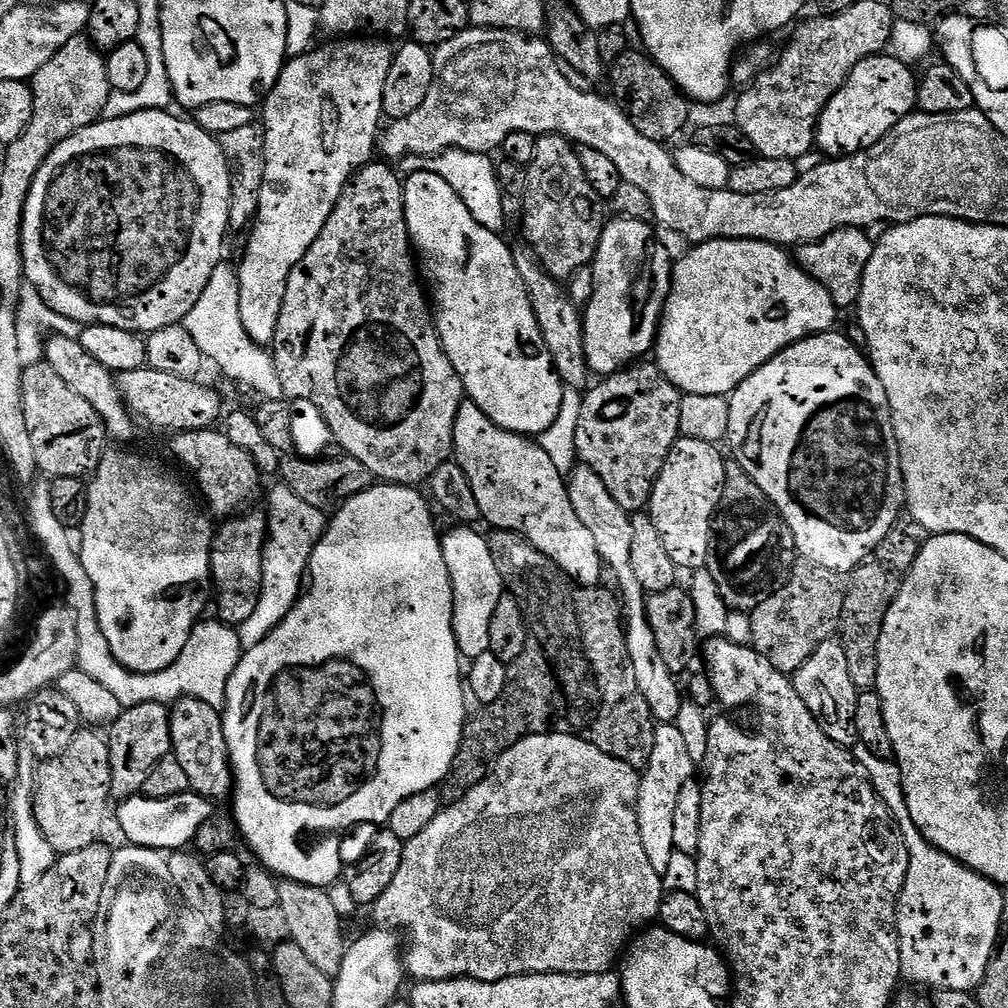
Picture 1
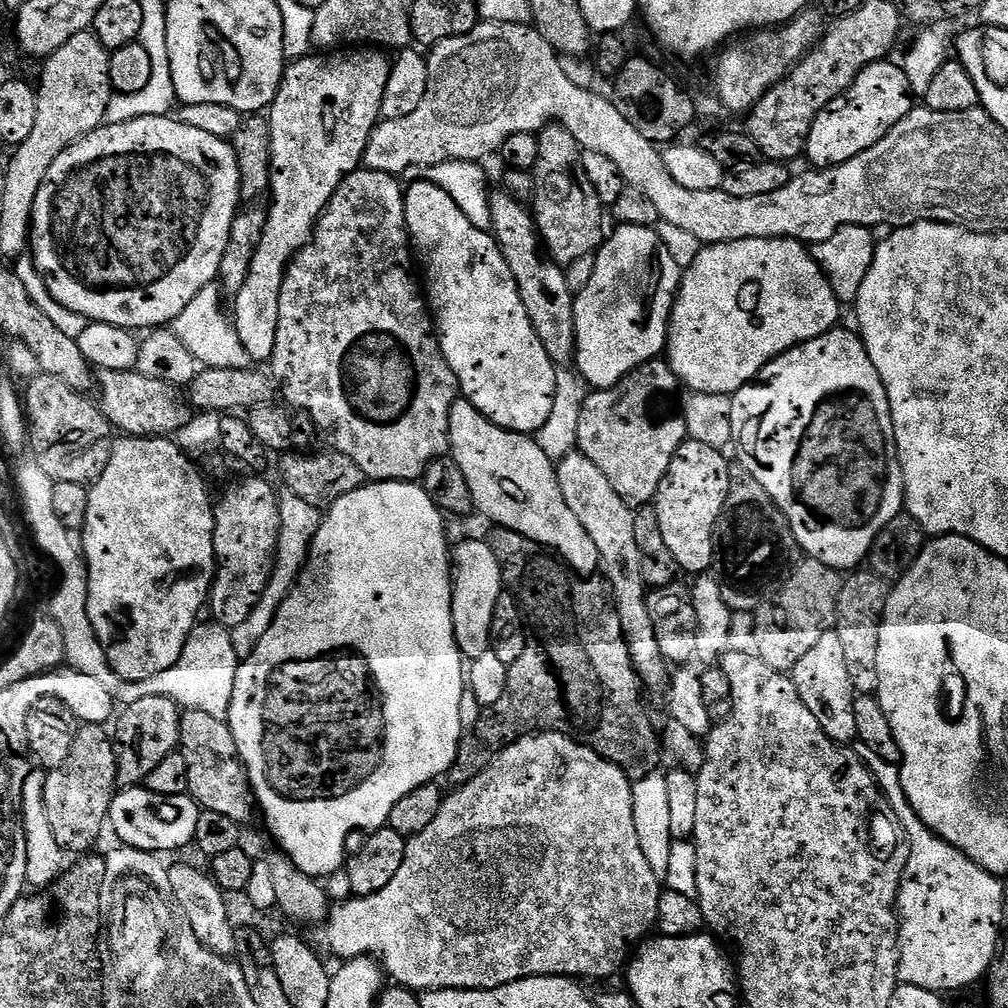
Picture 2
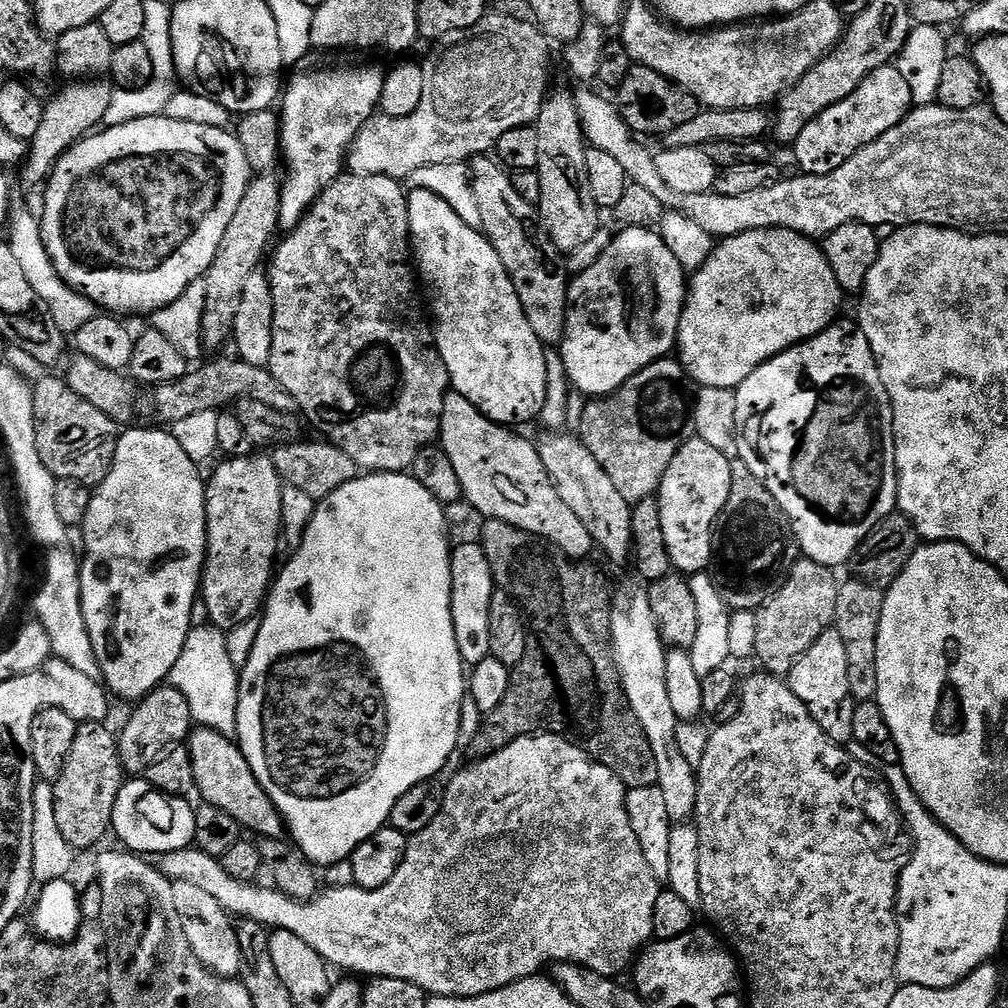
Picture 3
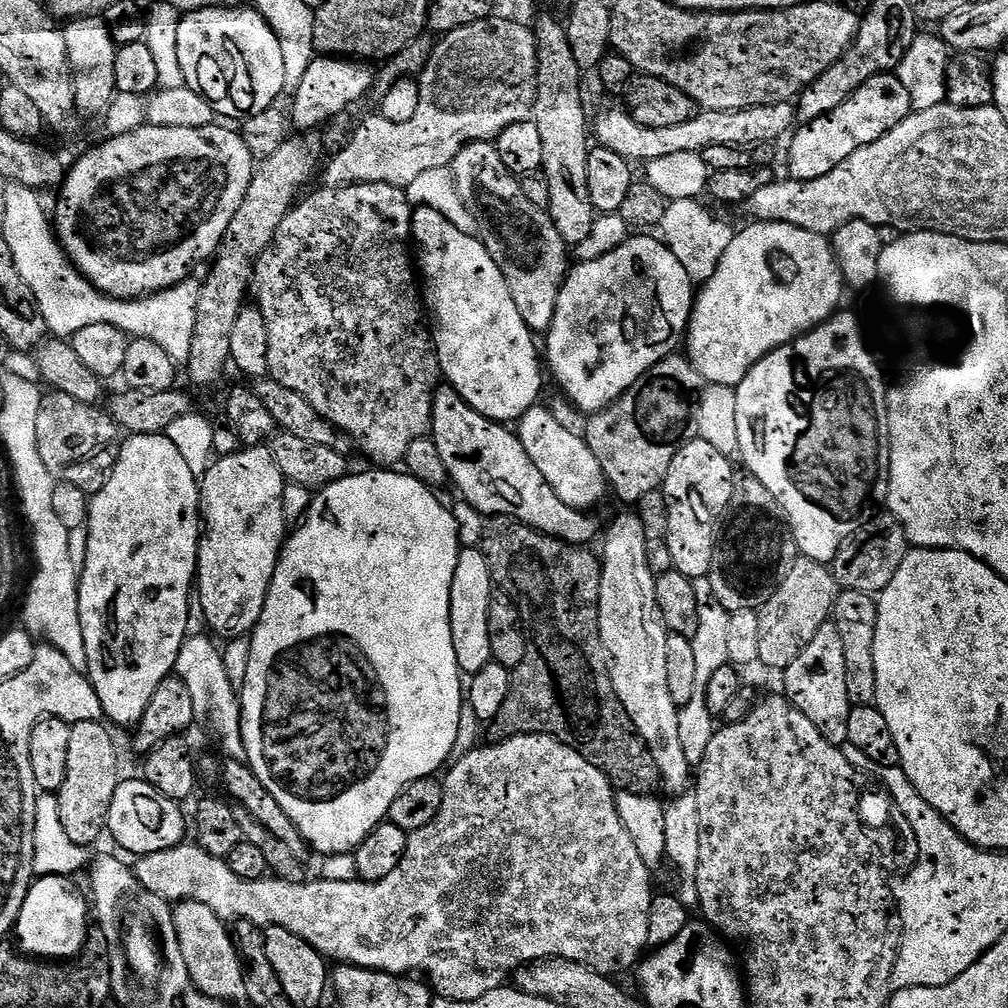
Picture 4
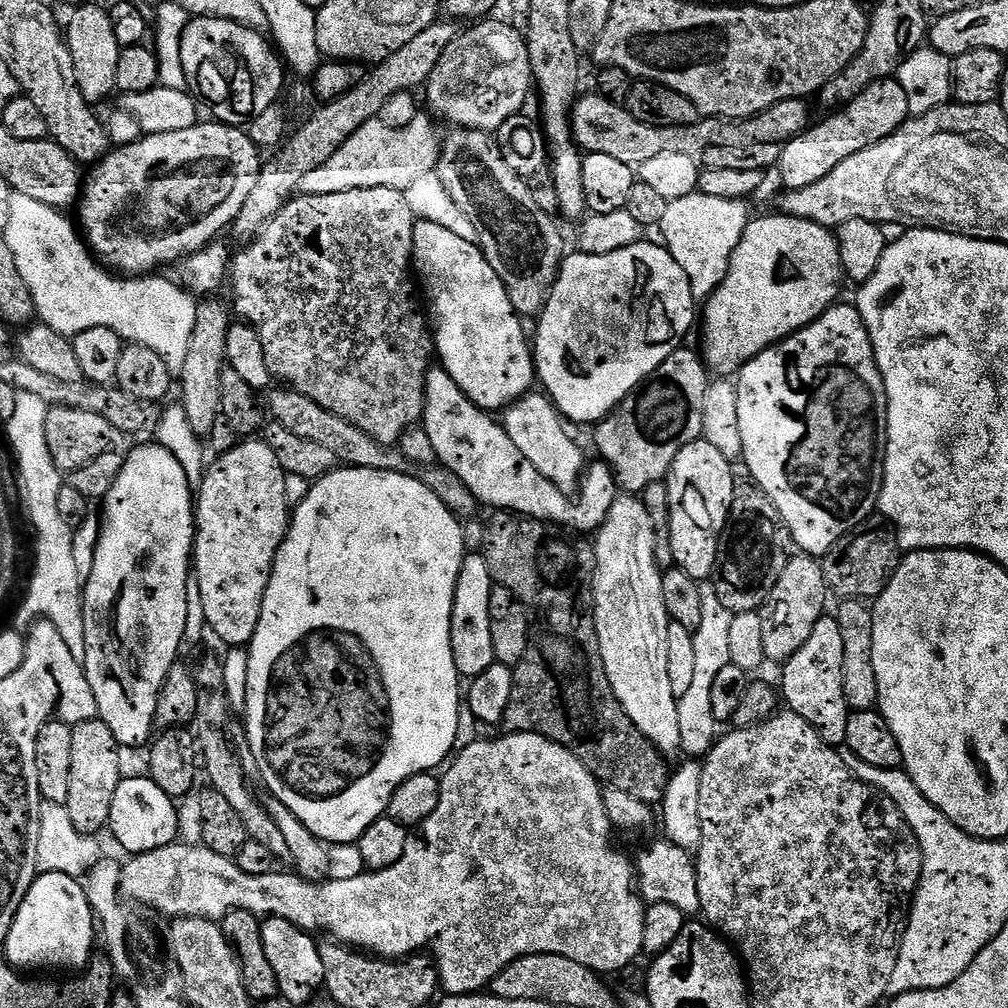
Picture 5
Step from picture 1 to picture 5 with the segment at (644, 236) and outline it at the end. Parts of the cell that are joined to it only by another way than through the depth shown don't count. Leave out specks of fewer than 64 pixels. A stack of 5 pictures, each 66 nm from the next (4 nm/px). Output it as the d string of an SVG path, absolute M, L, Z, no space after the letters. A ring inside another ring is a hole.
M641 242L634 246L626 246L622 250L614 250L614 254L591 256L579 250L573 251L573 256L572 253L565 255L558 269L558 275L553 279L551 288L548 289L548 300L535 321L537 324L536 336L534 332L534 359L539 383L544 383L543 391L555 404L565 421L572 423L573 420L576 424L589 424L589 426L599 424L605 416L610 415L624 401L626 394L630 394L630 390L634 390L634 386L638 386L647 376L654 374L654 370L658 370L658 366L662 366L662 362L666 362L666 358L670 358L670 354L674 354L677 348L681 347L683 340L680 339L691 330L695 320L697 323L698 301L692 295L686 272L682 270L682 266L678 266L678 262L674 262L674 258L669 254L667 248L659 243L656 243L657 245L648 243Z

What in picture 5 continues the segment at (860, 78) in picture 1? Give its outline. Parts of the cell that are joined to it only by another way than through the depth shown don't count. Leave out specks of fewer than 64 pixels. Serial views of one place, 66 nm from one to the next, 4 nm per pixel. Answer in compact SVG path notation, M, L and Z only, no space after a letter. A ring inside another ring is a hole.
M895 78L879 80L866 86L858 98L835 109L821 124L813 123L804 133L781 147L778 173L783 187L801 188L818 182L818 178L826 178L826 174L830 174L838 162L846 162L850 154L858 154L858 150L866 150L866 146L874 146L882 138L898 131L910 119L909 110L906 90L902 90Z

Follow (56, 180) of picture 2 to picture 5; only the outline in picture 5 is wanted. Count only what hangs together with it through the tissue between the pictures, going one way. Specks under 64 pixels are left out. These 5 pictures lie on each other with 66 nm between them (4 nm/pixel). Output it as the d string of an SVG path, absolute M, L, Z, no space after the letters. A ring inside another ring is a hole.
M201 122L190 130L174 130L174 134L144 134L133 144L113 147L89 171L93 172L85 184L83 181L79 197L78 224L83 239L101 264L128 278L152 274L163 264L171 266L183 256L213 243L223 228L231 229L238 210L242 210L242 202L246 202L254 182L258 182L262 152L243 127L211 123Z

